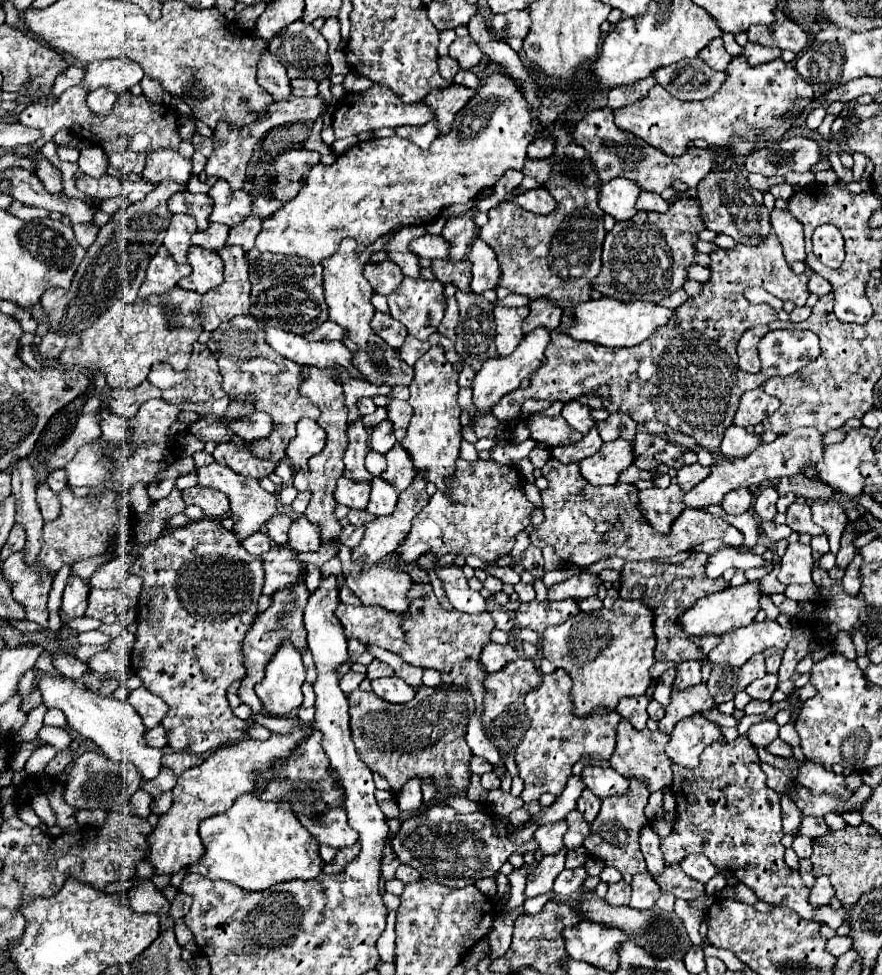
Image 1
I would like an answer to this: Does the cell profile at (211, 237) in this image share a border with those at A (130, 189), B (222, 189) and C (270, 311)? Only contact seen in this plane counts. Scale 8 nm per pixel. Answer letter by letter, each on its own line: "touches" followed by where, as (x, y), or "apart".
A: apart
B: touches (221, 223)
C: apart

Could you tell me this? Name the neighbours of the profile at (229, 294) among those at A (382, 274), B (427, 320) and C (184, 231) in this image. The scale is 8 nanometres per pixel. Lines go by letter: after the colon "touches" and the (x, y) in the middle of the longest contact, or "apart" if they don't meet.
A: apart
B: apart
C: apart

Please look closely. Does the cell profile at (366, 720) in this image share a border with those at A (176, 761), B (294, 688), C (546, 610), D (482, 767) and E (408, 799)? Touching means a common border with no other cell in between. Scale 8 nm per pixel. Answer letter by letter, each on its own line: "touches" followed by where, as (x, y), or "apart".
A: apart
B: apart
C: apart
D: touches (468, 764)
E: touches (409, 780)

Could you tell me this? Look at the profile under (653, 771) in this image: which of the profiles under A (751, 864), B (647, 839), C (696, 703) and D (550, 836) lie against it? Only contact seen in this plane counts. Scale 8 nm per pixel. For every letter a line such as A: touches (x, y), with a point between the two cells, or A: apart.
A: touches (671, 775)
B: apart
C: touches (663, 732)
D: apart

